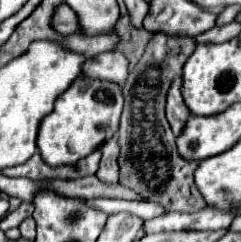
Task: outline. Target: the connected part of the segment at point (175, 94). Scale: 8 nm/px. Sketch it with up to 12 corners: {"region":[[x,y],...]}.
{"region":[[180,78],[172,80],[166,116],[176,136],[190,112],[182,102]]}

